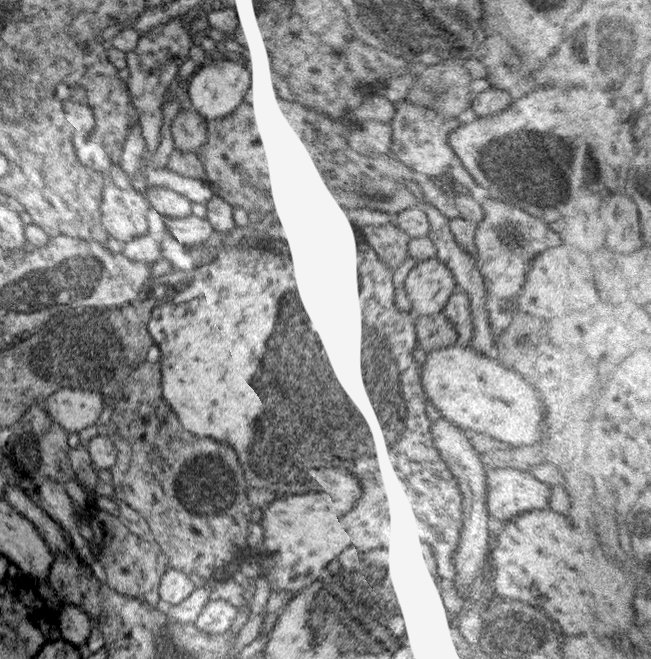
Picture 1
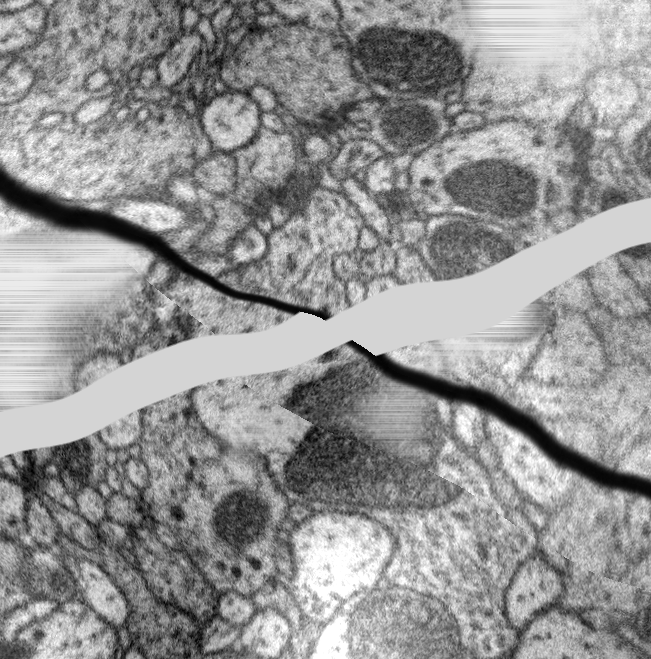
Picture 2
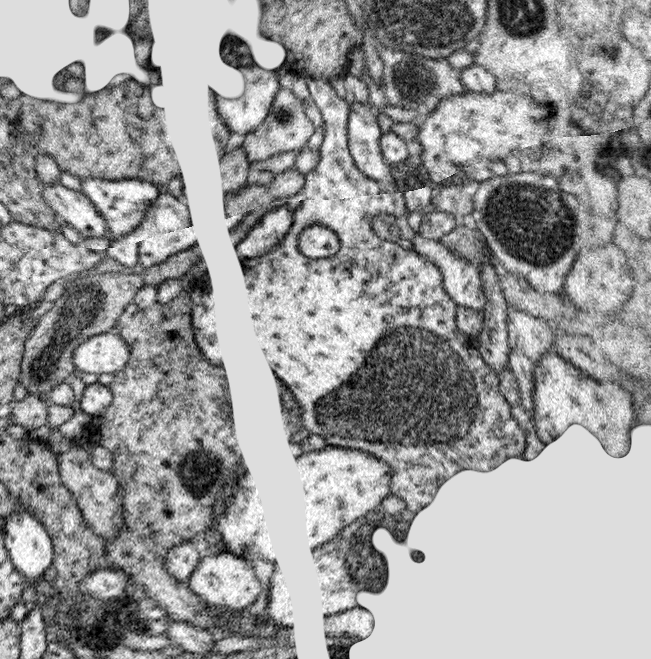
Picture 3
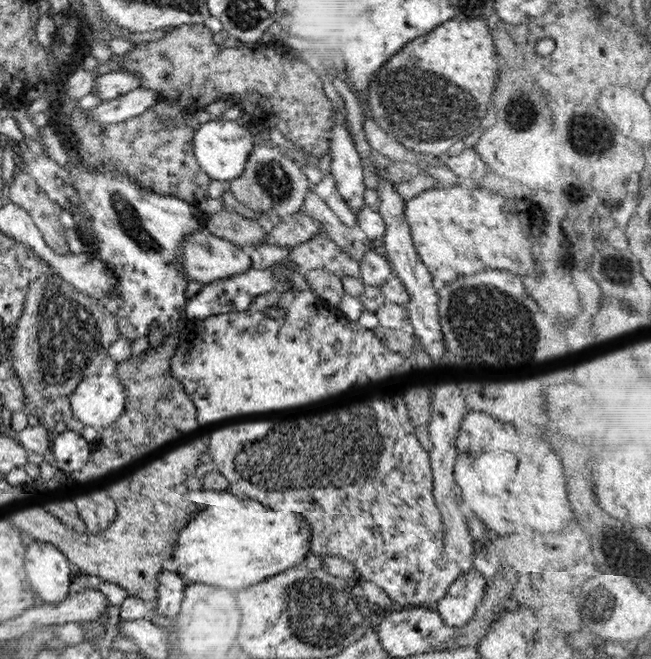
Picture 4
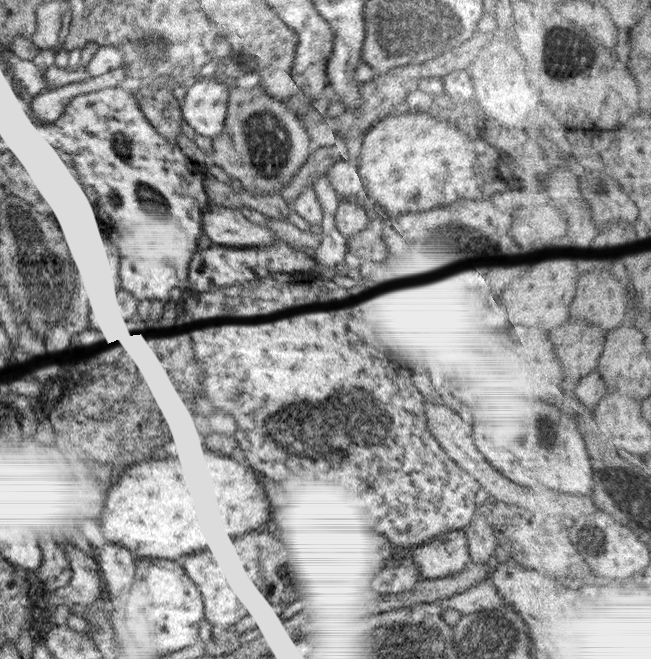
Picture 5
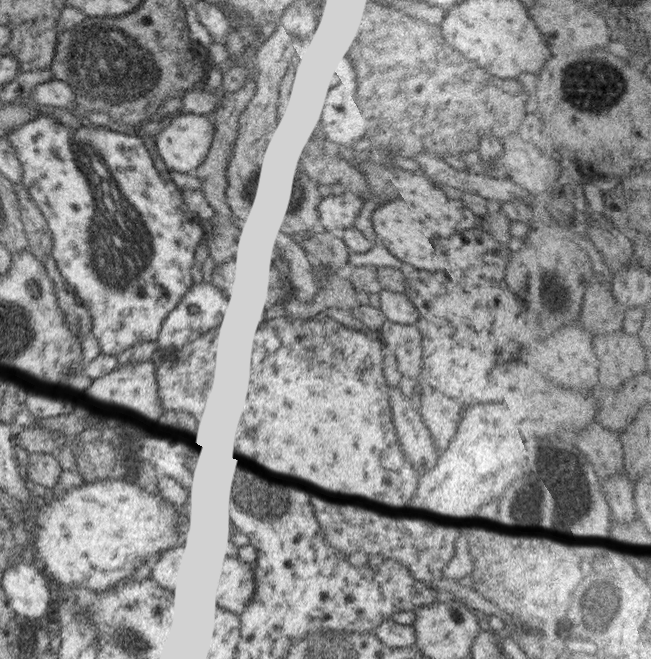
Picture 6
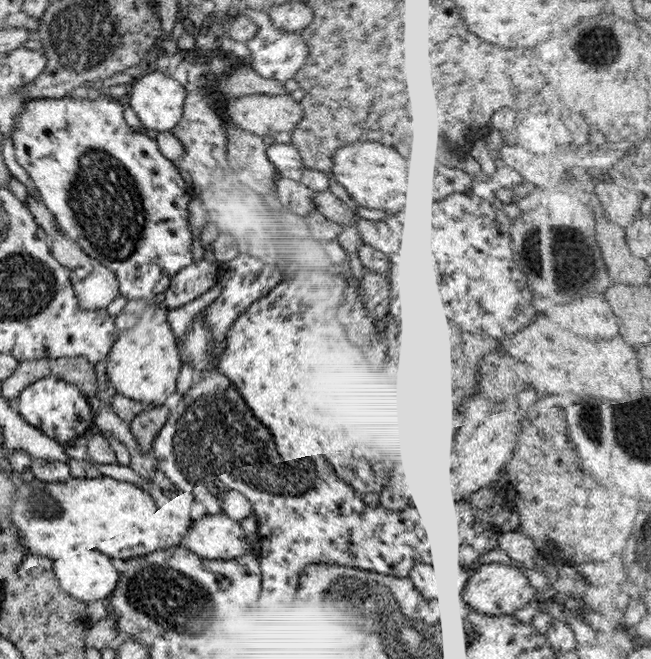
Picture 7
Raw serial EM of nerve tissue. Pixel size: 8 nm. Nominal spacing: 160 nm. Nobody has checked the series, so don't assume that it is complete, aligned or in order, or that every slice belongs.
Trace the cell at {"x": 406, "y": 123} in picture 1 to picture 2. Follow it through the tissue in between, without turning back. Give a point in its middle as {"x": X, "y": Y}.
{"x": 380, "y": 177}

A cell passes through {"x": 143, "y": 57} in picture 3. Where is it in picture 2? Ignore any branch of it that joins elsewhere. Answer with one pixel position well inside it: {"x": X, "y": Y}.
{"x": 172, "y": 66}

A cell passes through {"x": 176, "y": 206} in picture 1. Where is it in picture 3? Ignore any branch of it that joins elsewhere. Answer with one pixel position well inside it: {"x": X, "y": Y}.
{"x": 124, "y": 204}

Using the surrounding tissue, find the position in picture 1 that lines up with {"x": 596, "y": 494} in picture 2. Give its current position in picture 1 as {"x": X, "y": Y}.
{"x": 588, "y": 443}

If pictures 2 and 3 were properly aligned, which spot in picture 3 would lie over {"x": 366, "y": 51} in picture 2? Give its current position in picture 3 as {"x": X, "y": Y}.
{"x": 376, "y": 0}

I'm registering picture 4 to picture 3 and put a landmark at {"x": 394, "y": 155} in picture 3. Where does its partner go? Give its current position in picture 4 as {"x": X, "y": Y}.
{"x": 386, "y": 231}

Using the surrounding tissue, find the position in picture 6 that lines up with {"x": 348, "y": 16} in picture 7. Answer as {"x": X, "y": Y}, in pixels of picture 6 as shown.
{"x": 379, "y": 43}

